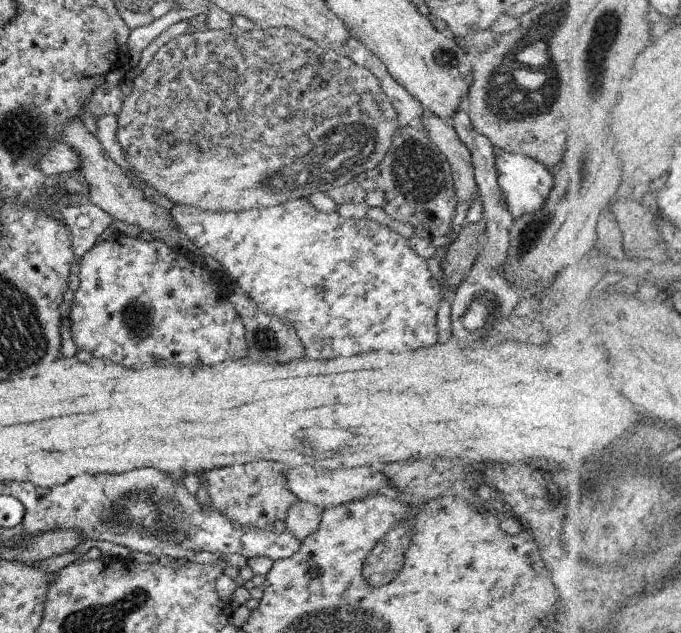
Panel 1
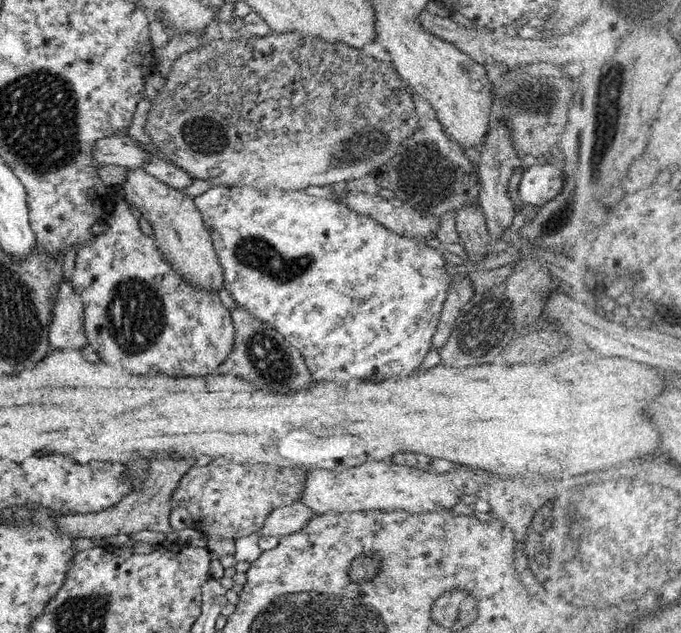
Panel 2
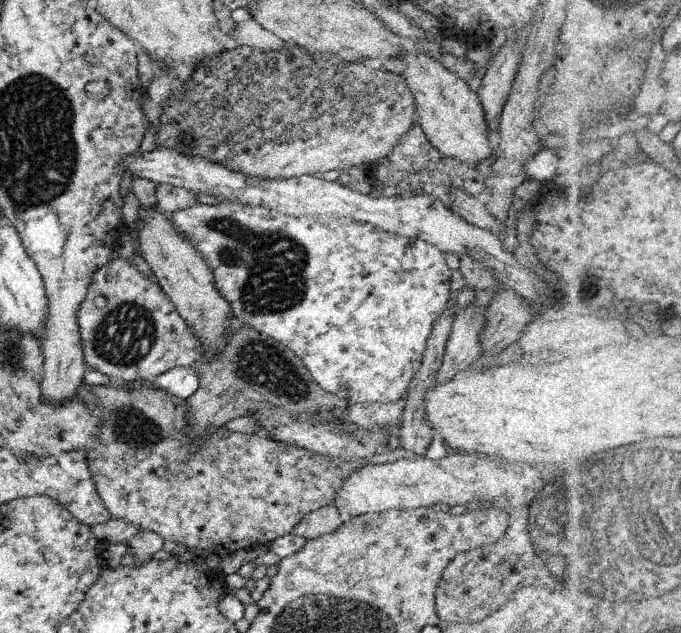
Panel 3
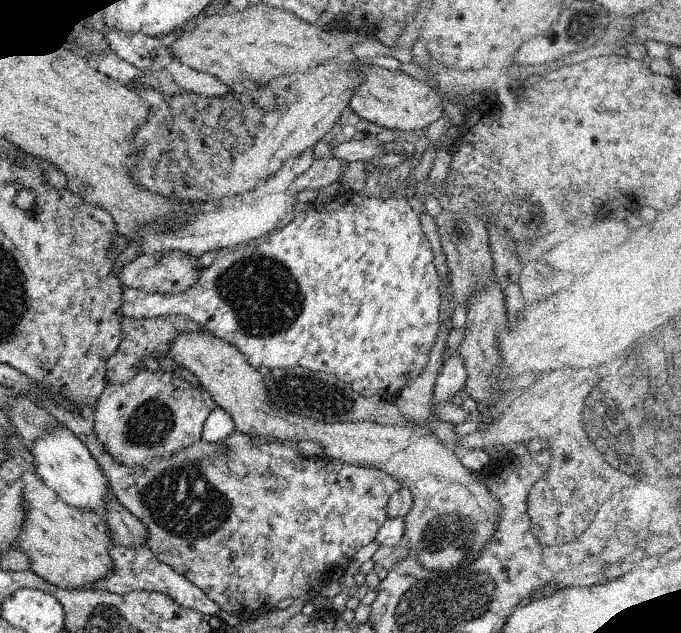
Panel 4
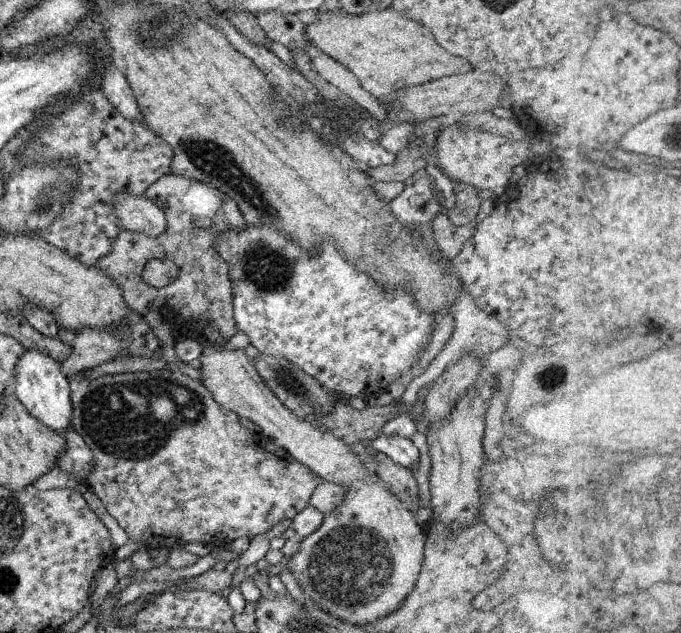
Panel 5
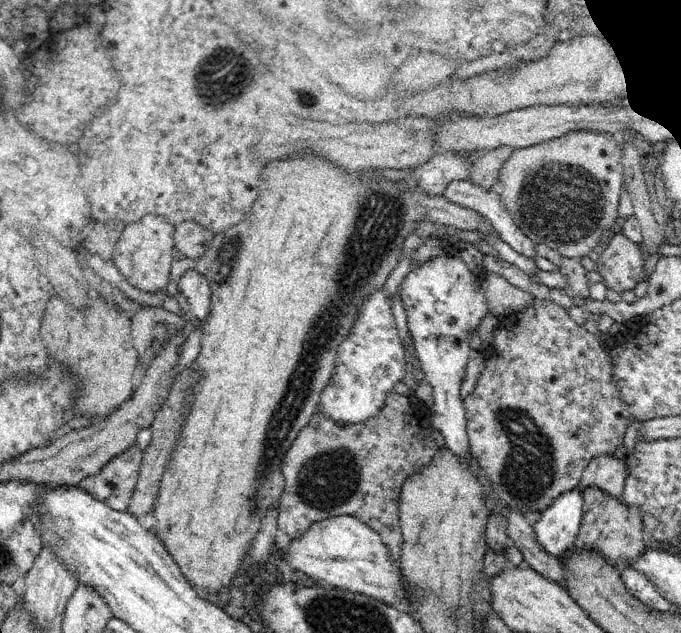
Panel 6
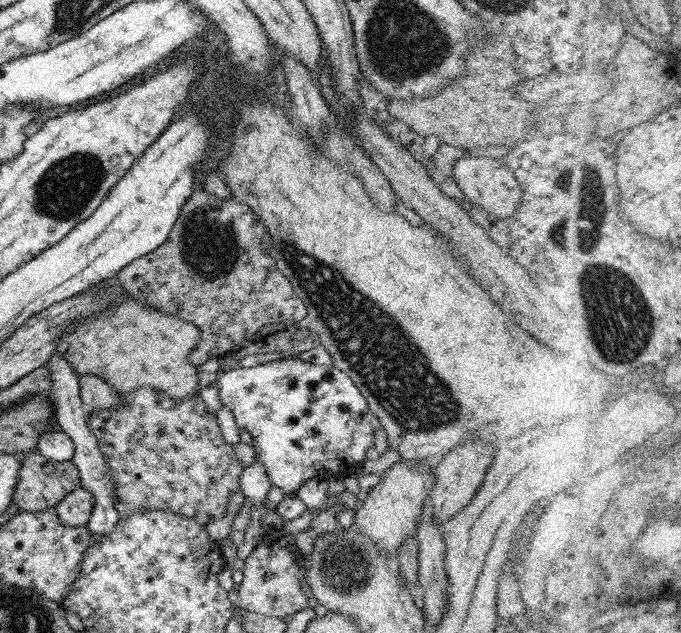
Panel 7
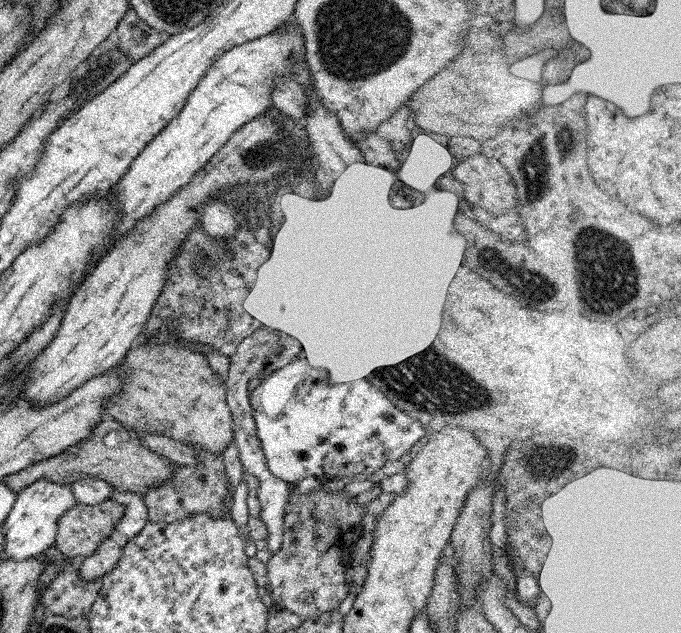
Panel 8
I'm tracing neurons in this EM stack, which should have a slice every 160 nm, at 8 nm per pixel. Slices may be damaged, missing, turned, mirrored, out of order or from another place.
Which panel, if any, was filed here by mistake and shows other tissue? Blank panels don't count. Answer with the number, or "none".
none

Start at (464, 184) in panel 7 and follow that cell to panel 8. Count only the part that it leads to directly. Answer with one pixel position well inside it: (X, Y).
(487, 183)

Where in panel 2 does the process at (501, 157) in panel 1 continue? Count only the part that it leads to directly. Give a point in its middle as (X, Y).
(539, 185)

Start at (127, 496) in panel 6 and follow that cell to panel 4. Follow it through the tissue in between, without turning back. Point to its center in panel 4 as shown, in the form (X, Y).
(145, 54)

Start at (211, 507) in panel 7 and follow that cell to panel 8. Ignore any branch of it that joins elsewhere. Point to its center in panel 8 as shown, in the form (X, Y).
(204, 489)

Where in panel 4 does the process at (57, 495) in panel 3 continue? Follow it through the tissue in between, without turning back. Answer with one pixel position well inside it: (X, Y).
(138, 569)

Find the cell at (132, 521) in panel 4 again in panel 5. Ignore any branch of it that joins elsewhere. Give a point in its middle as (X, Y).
(77, 461)

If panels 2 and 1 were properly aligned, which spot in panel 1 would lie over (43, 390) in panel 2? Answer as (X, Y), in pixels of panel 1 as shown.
(46, 404)

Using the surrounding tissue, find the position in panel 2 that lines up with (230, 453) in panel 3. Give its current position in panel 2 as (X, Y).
(224, 452)

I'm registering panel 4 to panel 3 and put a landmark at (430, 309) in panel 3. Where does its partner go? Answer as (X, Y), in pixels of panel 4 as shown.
(416, 263)

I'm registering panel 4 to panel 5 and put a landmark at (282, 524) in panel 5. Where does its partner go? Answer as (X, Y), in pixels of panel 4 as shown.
(368, 531)

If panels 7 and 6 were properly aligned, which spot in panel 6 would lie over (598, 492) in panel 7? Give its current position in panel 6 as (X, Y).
(388, 18)

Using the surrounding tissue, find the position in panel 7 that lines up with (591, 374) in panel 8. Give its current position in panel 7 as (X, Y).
(595, 418)

